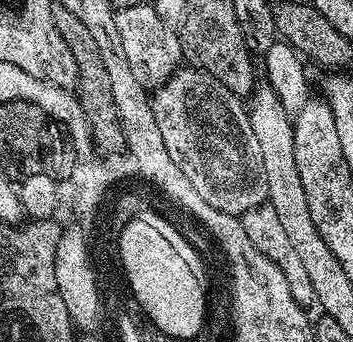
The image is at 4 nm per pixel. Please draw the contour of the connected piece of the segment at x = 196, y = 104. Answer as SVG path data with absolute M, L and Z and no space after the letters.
M187 64L181 65L179 70L159 83L155 90L151 95L154 120L158 120L162 140L166 143L166 152L170 152L174 164L178 164L182 172L186 172L186 180L194 184L202 200L218 208L218 212L237 216L265 205L268 201L268 184L262 164L262 151L257 137L254 136L254 128L250 128L248 108L241 95L230 92L230 88L226 88L222 80L214 80L210 72L195 70Z

